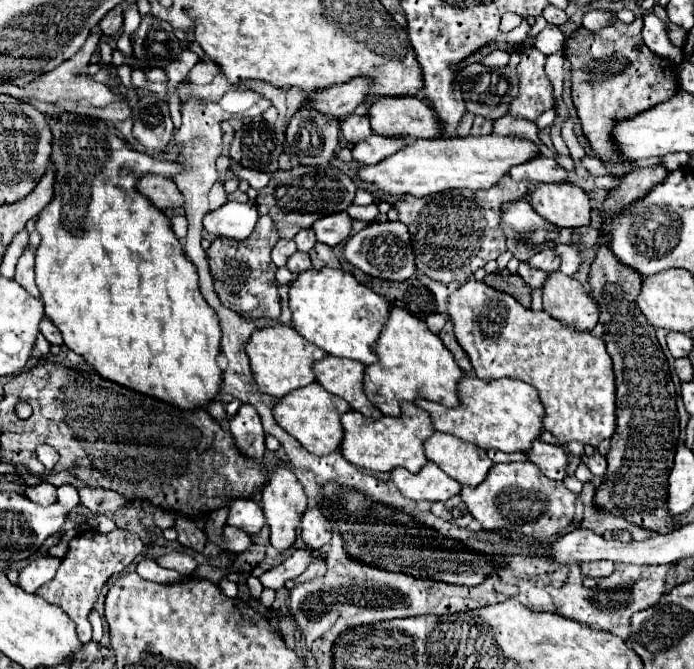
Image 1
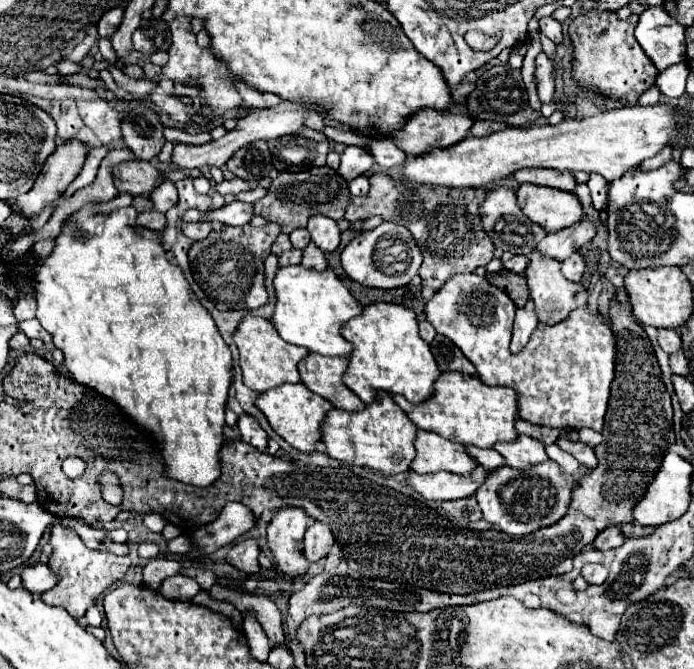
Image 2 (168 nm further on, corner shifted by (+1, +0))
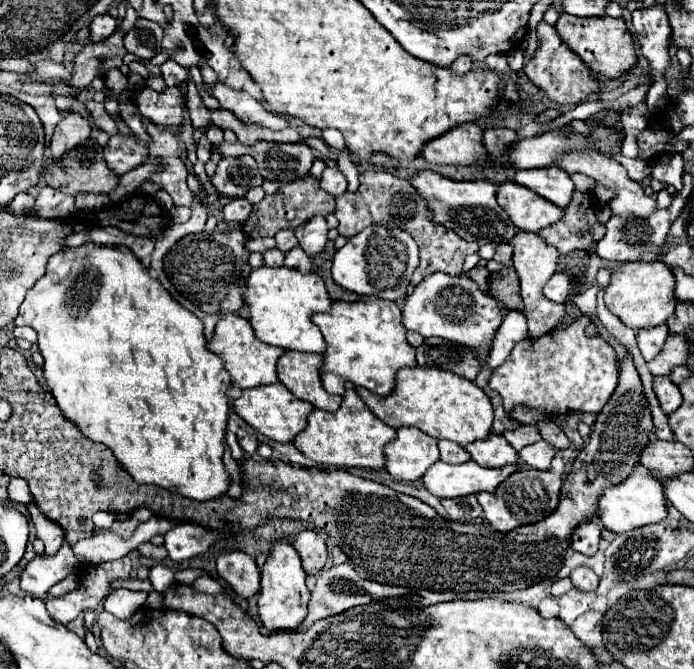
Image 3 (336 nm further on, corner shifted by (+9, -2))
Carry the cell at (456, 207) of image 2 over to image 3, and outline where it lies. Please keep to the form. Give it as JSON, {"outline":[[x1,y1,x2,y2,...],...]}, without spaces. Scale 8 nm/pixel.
{"outline":[[375,169,363,171,359,179,361,179,361,185,355,193,345,193,343,197,337,197,335,217,339,219,339,227,337,227,339,235,349,239,371,223,391,221,399,225,401,229,405,229,417,241,419,251,421,251,421,263,411,277,411,285,421,283,427,275,437,273,437,271,447,273,447,275,461,275,463,261,469,253,477,253,479,249,477,243,469,243,457,237,453,231,445,229,443,225,431,223,427,203,417,195,417,191,409,185,407,179,399,179,399,177,393,177,391,173,375,171]]}

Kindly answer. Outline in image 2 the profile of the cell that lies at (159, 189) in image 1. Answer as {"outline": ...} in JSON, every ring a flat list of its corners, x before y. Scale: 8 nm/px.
{"outline":[[145,161,119,163,113,167,115,187,119,189,119,193,129,193,133,197,137,195,151,197,161,177,161,173,155,169,157,167,153,163,145,163]]}

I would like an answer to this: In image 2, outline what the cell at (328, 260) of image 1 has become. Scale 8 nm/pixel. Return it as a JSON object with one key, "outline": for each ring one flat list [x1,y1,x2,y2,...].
{"outline":[[309,243,303,251,303,261,301,261,303,267,307,269,315,269,315,271,325,271,327,269,327,259,325,259,325,253,315,245,315,243]]}

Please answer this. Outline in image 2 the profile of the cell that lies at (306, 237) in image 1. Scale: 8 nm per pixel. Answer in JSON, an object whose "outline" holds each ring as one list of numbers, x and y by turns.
{"outline":[[295,229,289,237,291,237,291,243,293,243,295,249,305,249,309,245,309,241,311,241,307,229]]}

